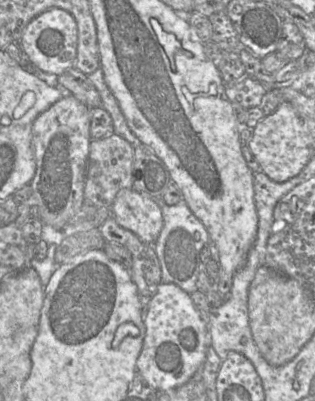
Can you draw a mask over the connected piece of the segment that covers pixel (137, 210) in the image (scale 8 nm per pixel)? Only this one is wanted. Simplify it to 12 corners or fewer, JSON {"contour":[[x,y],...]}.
{"contour":[[121,190],[111,215],[153,245],[163,228],[154,198]]}

